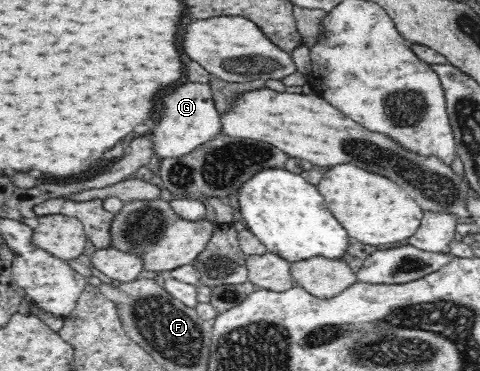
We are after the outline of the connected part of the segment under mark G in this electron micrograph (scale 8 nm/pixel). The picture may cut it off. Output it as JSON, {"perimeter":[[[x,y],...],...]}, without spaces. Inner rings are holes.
{"perimeter":[[[184,82],[156,98],[156,126],[150,134],[153,150],[159,158],[187,155],[194,148],[221,133],[219,111],[216,108],[208,84]]]}

